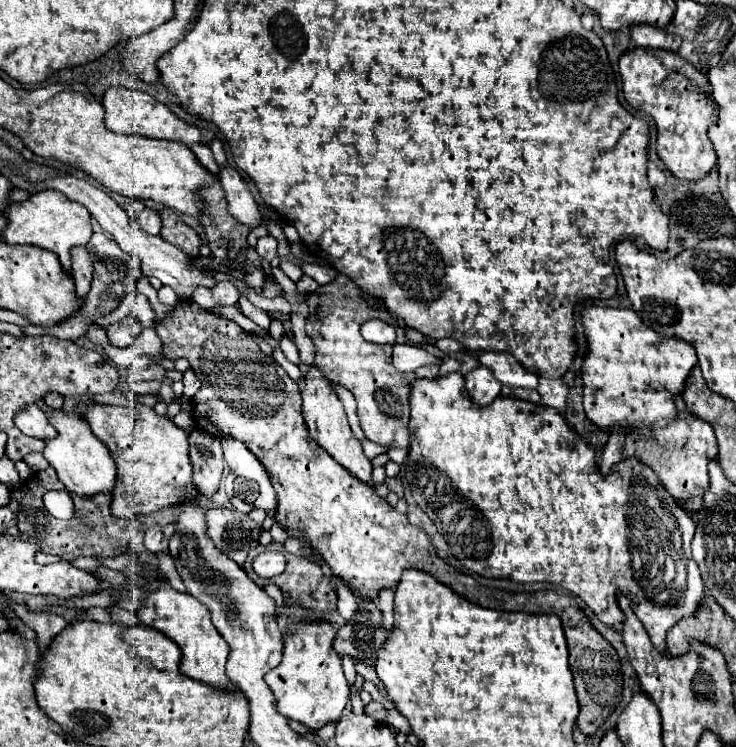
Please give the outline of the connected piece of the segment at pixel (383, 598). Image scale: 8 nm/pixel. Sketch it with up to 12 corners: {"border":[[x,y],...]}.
{"border":[[394,591],[378,593],[378,609],[384,613],[382,623],[392,629]]}

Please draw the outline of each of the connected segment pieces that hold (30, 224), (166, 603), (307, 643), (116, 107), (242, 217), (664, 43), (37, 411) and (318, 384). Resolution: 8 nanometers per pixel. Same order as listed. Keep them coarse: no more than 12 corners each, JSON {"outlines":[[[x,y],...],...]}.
{"outlines":[[[38,191],[4,211],[6,243],[50,249],[64,273],[92,237],[88,209]],[[156,567],[138,573],[158,581],[136,611],[182,651],[180,671],[214,687],[228,647],[210,613],[176,591]],[[300,619],[266,673],[278,711],[318,731],[350,701],[328,621]],[[144,91],[104,93],[106,127],[184,145],[200,127],[176,117]],[[232,167],[220,169],[230,215],[248,227],[264,219],[246,181]],[[634,25],[630,37],[638,47],[668,49],[676,45],[664,29]],[[30,405],[14,423],[28,437],[48,441],[58,435],[46,413]],[[310,367],[302,415],[310,437],[364,483],[372,463],[328,379]]]}

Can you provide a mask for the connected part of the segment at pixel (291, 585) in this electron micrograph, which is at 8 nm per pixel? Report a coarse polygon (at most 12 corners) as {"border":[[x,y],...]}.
{"border":[[286,553],[284,573],[260,579],[276,583],[304,607],[332,611],[336,593],[320,567]]}

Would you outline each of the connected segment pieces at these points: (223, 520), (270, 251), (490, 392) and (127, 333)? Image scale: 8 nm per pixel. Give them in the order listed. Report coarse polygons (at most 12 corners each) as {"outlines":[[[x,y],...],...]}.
{"outlines":[[[208,509],[208,537],[244,565],[252,519],[232,509]],[[266,235],[258,241],[256,251],[270,263],[278,257],[276,239]],[[492,369],[466,373],[466,389],[478,405],[492,403],[502,383]],[[134,315],[106,327],[110,345],[130,347],[142,327]]]}

